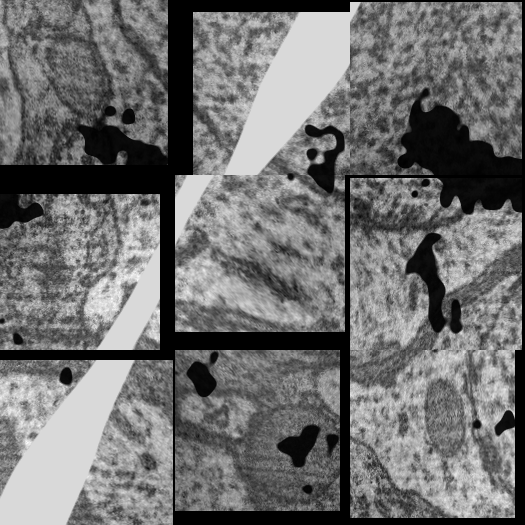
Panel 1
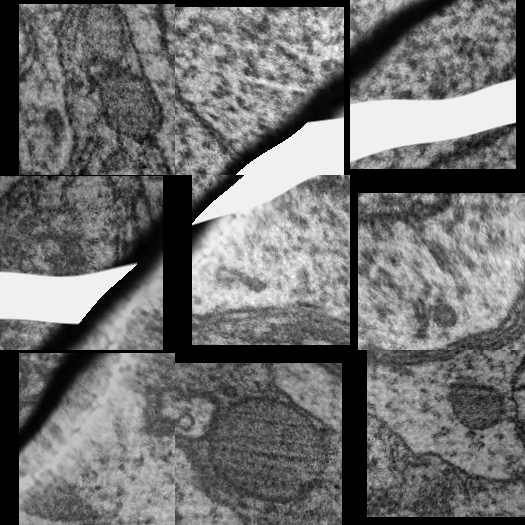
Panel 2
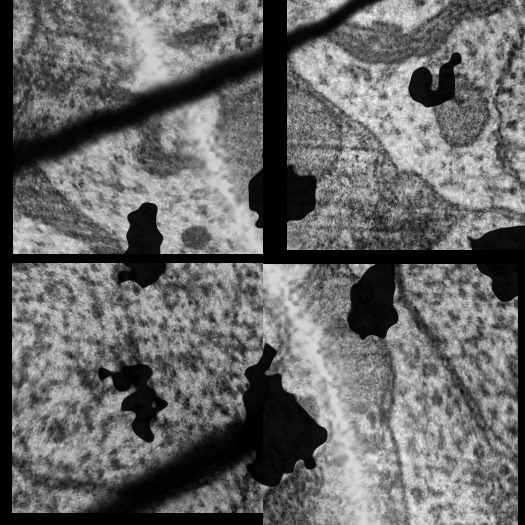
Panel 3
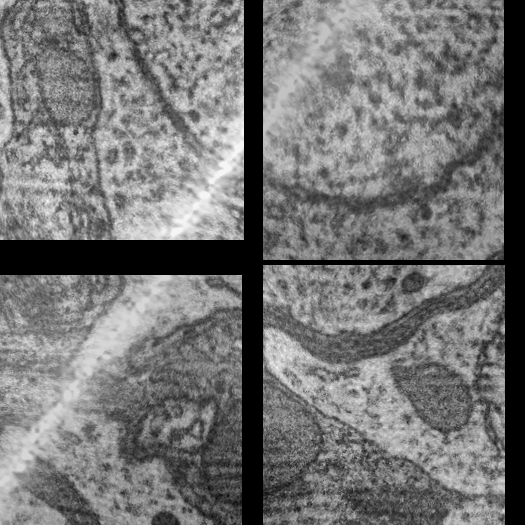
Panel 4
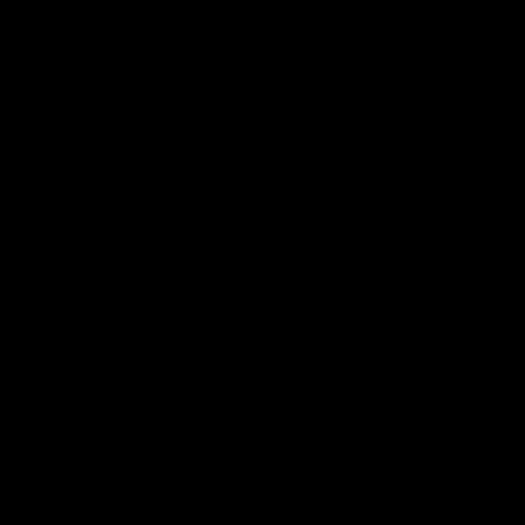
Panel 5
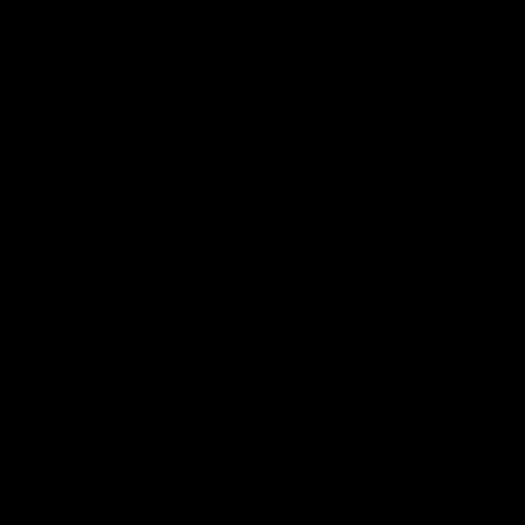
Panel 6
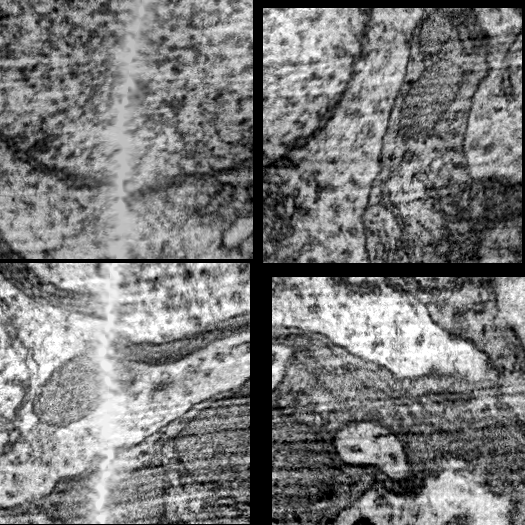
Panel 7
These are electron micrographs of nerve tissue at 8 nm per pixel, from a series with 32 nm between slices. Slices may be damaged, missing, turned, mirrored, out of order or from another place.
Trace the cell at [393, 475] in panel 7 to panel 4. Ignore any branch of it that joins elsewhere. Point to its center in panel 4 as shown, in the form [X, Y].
[169, 425]

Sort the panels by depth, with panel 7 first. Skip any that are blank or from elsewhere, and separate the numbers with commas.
7, 4, 3, 2, 1

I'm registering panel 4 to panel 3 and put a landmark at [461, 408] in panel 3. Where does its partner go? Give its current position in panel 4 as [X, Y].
[168, 130]

